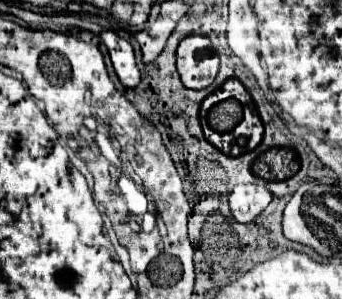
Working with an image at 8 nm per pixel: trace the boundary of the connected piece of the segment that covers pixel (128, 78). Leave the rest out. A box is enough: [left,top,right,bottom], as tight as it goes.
[100,30,140,88]

